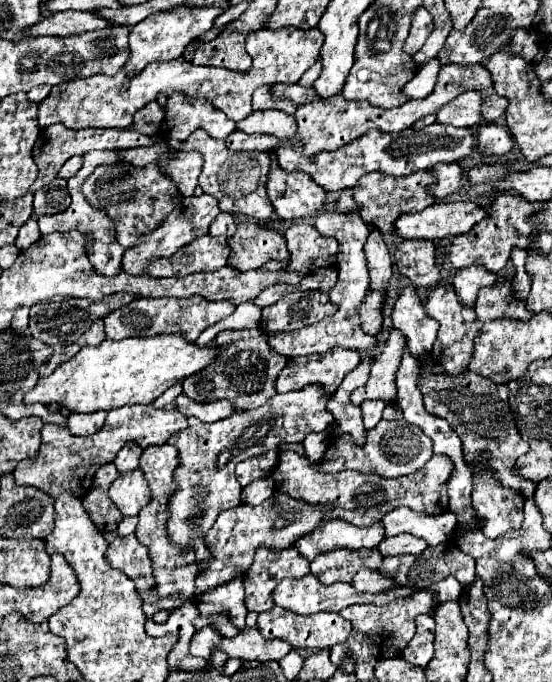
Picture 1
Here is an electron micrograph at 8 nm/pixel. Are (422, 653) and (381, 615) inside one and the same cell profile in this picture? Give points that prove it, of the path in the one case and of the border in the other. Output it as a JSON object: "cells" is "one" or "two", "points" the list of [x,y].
{"cells":"two","points":[[400,654],[415,635],[415,620],[417,616],[421,614],[432,615]]}

